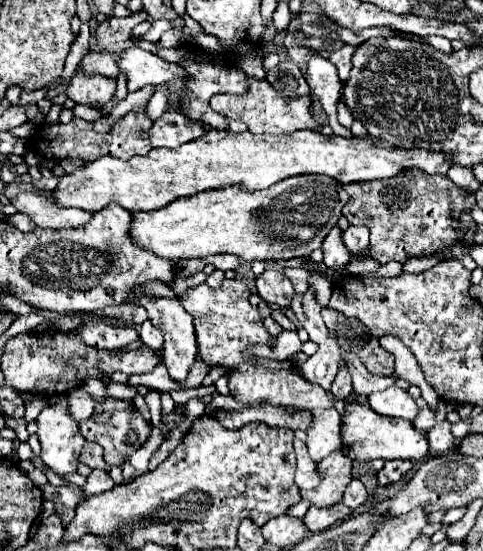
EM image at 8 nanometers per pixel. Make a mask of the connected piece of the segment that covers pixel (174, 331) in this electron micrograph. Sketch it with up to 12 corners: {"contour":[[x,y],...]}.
{"contour":[[145,299],[149,319],[167,329],[163,363],[185,381],[197,359],[193,315],[181,301]]}

